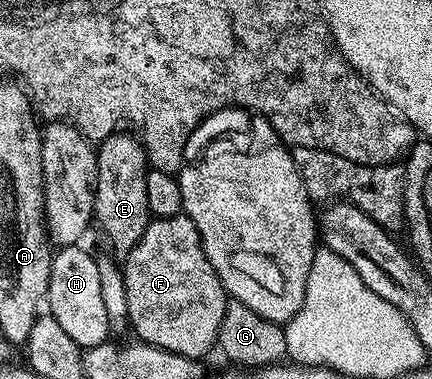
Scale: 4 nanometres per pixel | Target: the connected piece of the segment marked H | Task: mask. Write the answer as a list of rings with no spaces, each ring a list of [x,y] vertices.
[[[80,245],[60,247],[53,255],[47,310],[63,327],[63,332],[75,340],[75,344],[88,348],[110,341],[111,331],[107,324],[107,311],[103,305],[103,295],[99,284],[97,258],[81,250]]]

